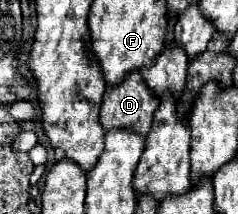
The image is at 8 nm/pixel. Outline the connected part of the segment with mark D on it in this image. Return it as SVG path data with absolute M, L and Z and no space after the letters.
M133 70L123 82L107 86L101 106L101 124L105 130L129 128L145 136L157 106L159 98L145 84L143 76Z

